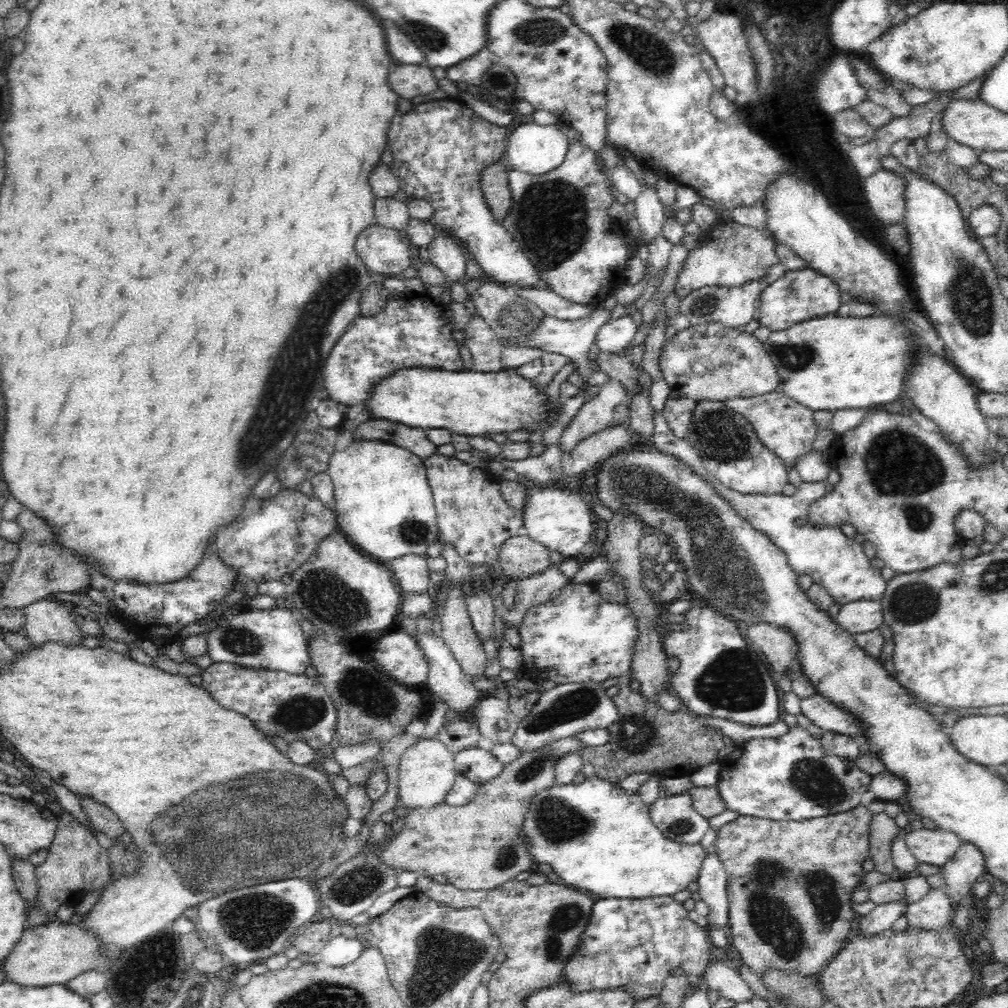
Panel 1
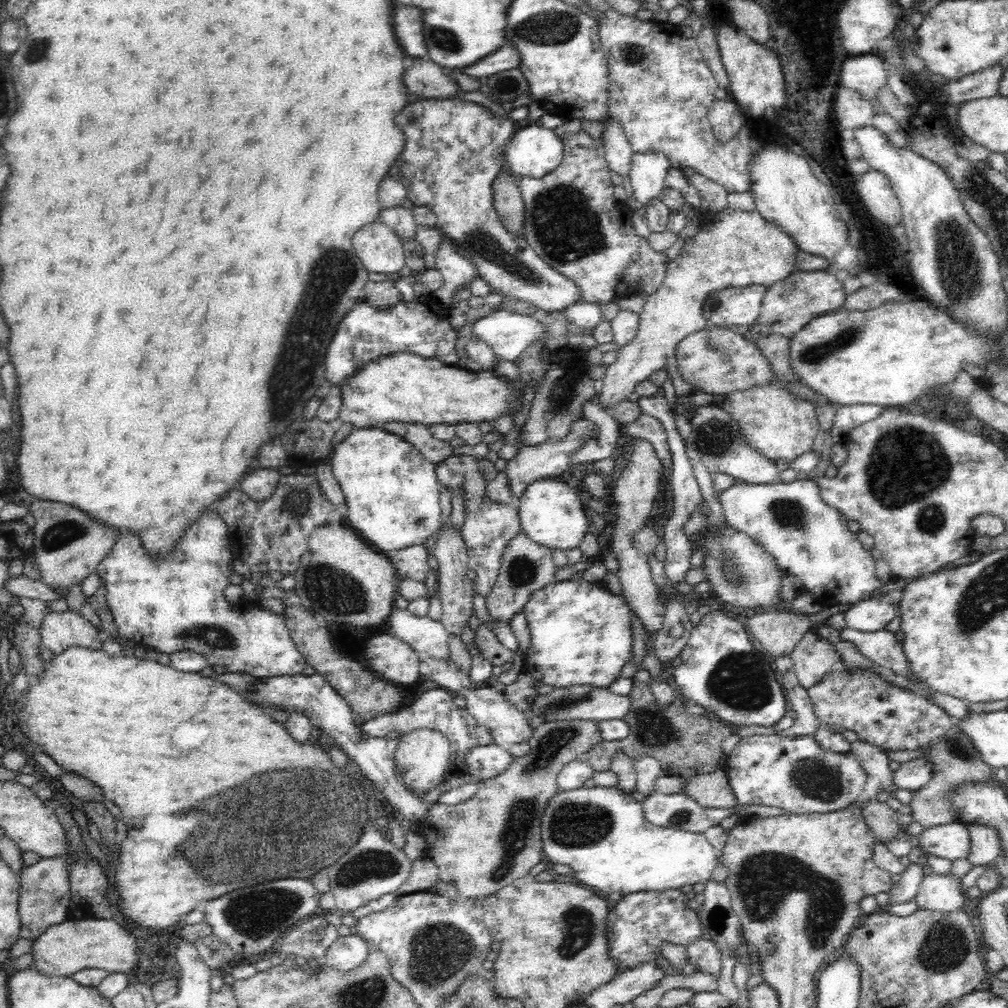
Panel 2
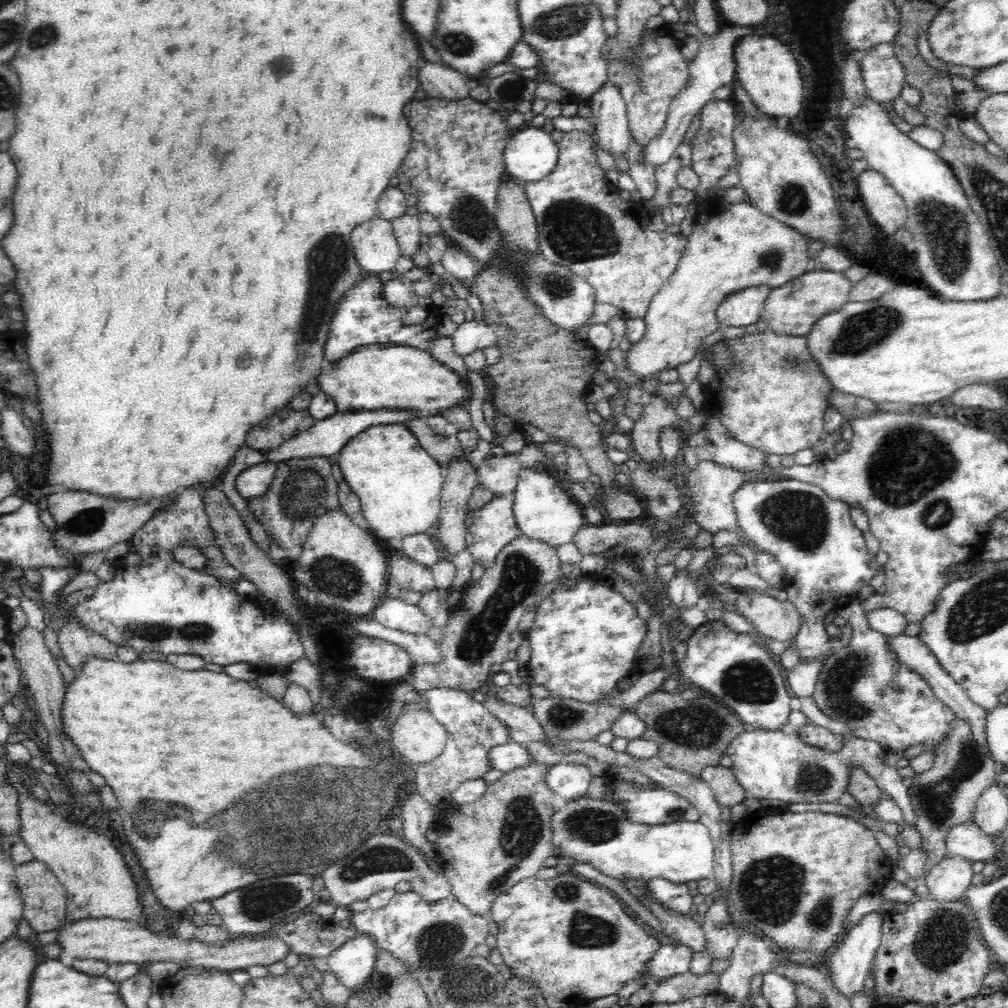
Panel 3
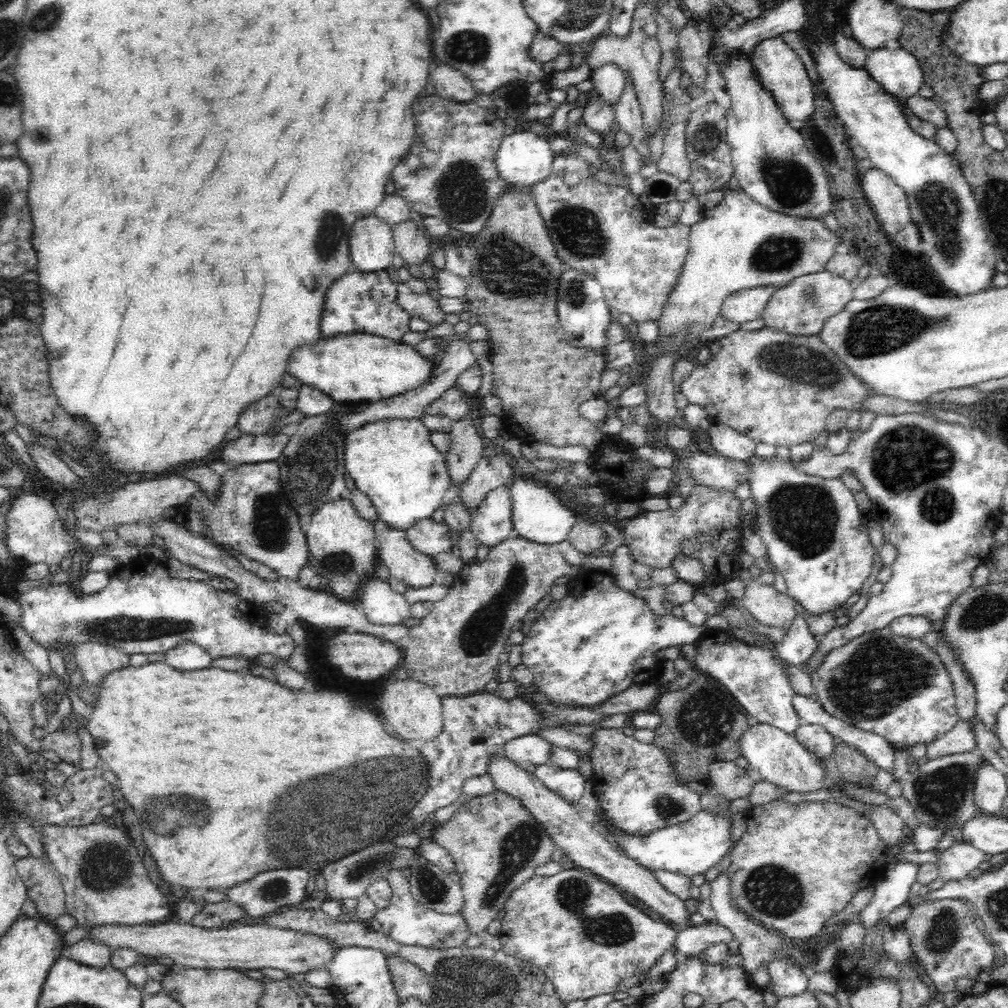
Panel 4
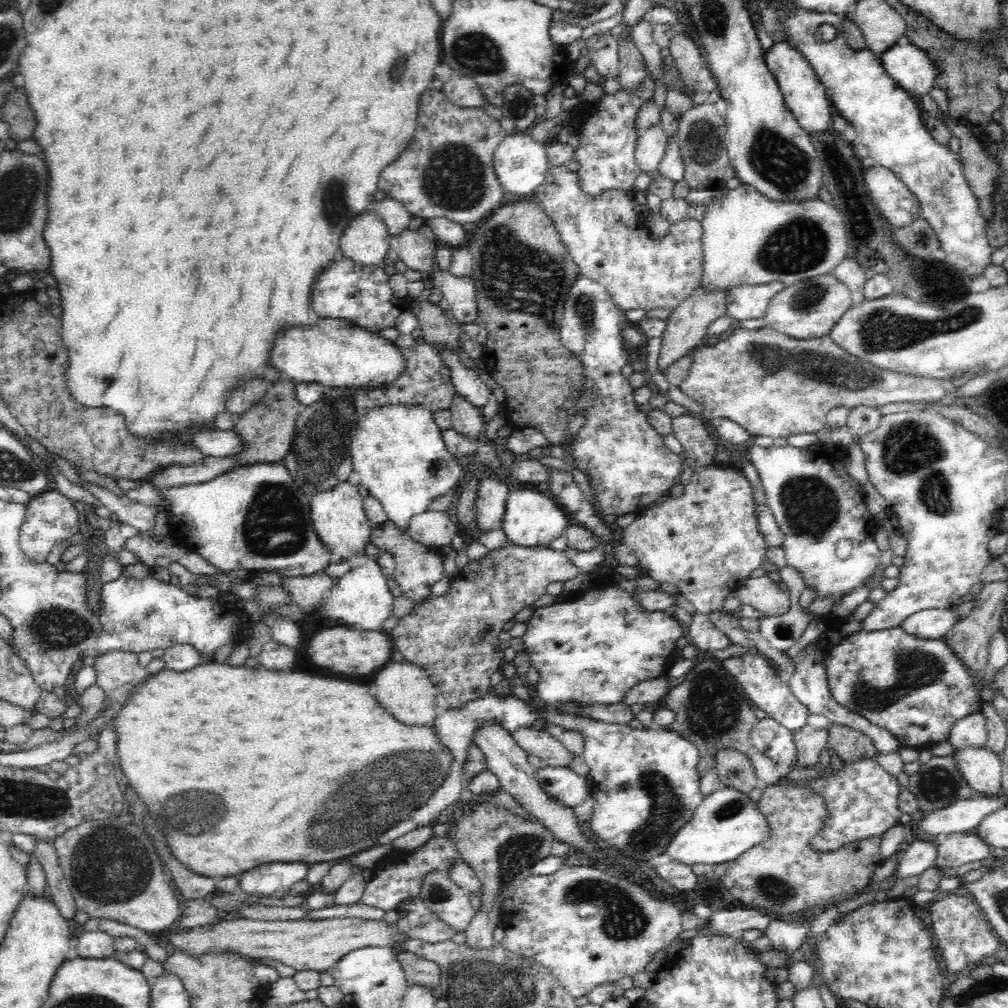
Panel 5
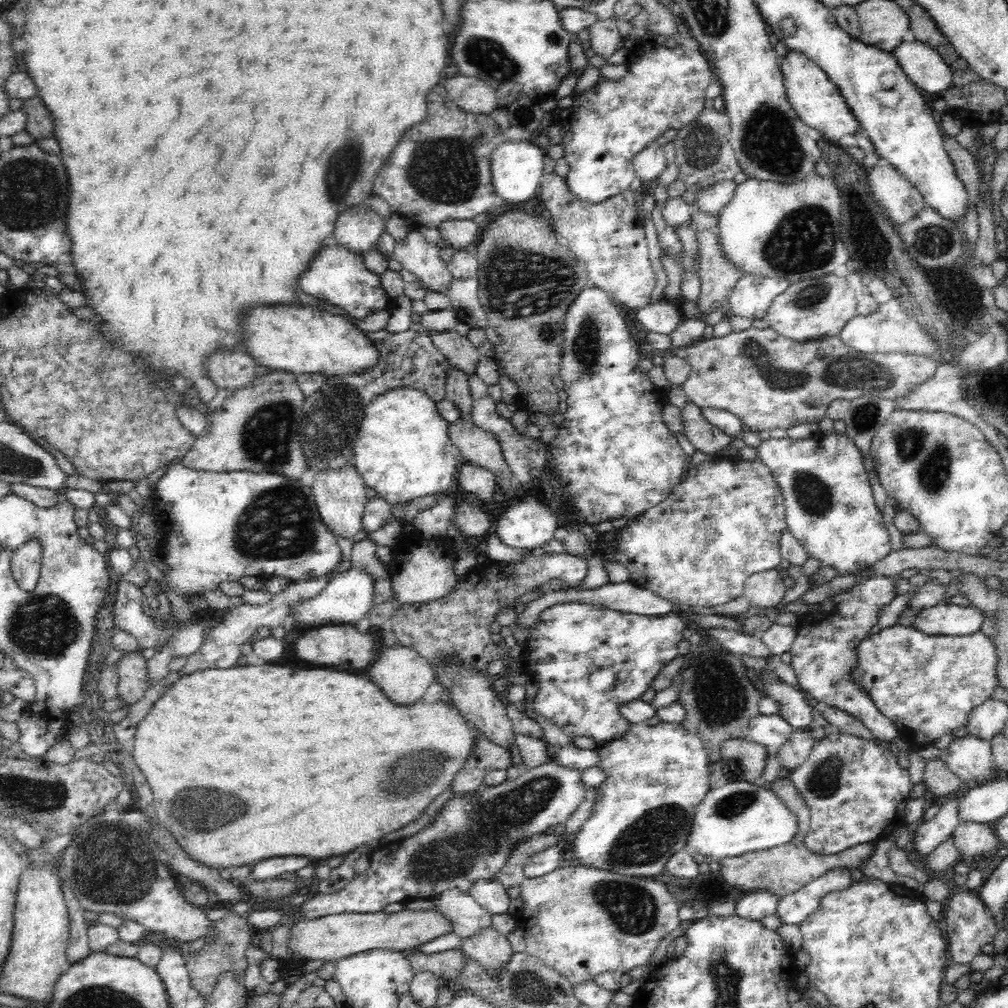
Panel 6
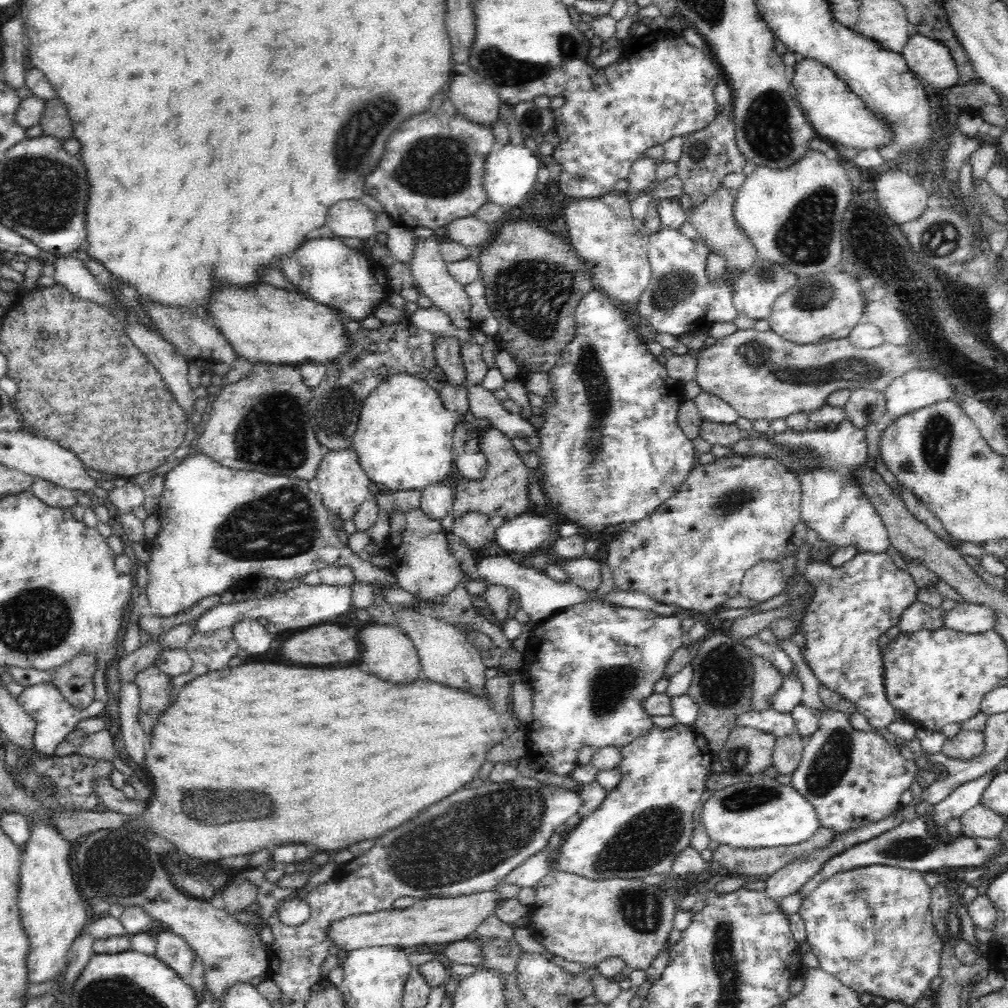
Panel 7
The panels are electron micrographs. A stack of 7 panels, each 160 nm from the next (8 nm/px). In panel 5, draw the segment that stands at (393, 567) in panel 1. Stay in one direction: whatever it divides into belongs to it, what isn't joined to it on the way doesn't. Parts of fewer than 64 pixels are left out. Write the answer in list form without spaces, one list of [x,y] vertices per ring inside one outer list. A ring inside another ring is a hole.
[[[426,511],[416,514],[409,522],[407,531],[416,542],[424,546],[451,546],[458,528],[448,512]]]

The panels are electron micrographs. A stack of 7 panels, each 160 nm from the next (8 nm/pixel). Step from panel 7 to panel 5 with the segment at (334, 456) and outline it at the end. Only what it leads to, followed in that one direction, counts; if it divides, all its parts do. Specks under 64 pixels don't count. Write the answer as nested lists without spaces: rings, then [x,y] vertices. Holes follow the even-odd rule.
[[[346,480],[340,482],[336,487],[319,491],[312,496],[311,519],[314,530],[321,539],[321,543],[330,551],[330,555],[336,554],[342,561],[350,561],[354,557],[363,556],[366,544],[370,541],[373,526],[362,505],[363,498],[360,496],[357,486],[353,486]]]

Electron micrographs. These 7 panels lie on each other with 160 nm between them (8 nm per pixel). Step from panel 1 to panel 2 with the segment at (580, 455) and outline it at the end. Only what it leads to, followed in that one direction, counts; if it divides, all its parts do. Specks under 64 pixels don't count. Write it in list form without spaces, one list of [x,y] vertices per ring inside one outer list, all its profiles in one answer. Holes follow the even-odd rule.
[[[580,418],[571,424],[570,433],[565,438],[558,441],[547,441],[537,446],[526,446],[518,450],[517,456],[508,461],[508,466],[504,471],[508,481],[508,489],[512,492],[513,497],[522,497],[526,488],[536,479],[554,478],[564,474],[572,466],[570,463],[571,455],[579,452],[585,446],[581,442],[582,437],[590,433],[594,427],[595,424],[592,421]]]

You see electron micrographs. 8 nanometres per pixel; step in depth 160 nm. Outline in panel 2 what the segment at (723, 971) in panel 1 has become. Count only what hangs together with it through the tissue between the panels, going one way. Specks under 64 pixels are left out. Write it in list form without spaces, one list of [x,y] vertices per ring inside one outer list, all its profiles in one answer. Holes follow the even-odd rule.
[[[704,938],[698,939],[686,947],[686,950],[688,963],[697,971],[712,975],[716,980],[720,979],[722,955],[714,942]]]

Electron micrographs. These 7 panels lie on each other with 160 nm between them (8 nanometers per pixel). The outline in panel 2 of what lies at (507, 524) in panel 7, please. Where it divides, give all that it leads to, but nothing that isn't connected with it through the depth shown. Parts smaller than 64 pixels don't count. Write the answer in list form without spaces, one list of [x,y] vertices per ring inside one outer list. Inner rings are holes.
[[[552,478],[536,479],[518,498],[519,519],[523,532],[532,541],[554,550],[579,546],[584,534],[592,530],[590,515],[577,492],[564,482]]]

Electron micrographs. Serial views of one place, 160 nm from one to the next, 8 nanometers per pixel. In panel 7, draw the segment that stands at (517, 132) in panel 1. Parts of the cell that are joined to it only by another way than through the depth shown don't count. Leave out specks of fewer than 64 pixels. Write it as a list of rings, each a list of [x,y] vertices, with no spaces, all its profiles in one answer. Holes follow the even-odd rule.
[[[508,143],[503,147],[496,147],[485,158],[482,168],[482,186],[488,202],[500,206],[518,206],[526,198],[532,185],[536,181],[536,172],[542,166],[541,157],[534,155],[526,145]]]

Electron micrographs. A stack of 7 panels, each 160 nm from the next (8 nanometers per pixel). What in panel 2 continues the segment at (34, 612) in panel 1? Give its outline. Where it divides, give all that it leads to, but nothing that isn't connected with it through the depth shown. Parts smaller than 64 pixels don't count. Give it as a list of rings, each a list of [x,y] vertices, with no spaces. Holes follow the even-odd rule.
[[[75,611],[55,612],[44,615],[39,626],[42,645],[54,654],[68,647],[100,649],[108,634],[97,631],[86,618]]]

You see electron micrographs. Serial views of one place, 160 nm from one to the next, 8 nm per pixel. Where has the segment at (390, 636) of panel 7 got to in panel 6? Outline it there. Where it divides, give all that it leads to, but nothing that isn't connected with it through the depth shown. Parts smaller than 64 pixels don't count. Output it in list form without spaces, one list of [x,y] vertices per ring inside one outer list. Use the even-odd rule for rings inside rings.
[[[383,644],[378,648],[374,662],[368,666],[366,672],[370,680],[386,694],[386,698],[390,698],[392,702],[400,702],[402,706],[416,703],[426,694],[430,684],[435,682],[434,670],[430,662],[408,646],[388,647]]]

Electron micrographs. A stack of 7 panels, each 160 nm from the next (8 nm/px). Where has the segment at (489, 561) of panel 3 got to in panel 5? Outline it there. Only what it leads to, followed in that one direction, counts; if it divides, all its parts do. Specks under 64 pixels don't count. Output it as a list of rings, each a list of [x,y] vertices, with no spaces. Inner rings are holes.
[[[480,480],[475,505],[475,520],[478,530],[490,532],[502,528],[502,518],[506,512],[507,499],[510,493],[508,482],[498,480]]]

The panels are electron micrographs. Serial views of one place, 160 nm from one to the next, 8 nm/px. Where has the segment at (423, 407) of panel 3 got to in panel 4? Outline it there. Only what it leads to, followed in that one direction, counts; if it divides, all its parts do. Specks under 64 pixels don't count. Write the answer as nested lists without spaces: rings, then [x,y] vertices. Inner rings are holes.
[[[355,331],[330,338],[321,336],[318,342],[298,346],[287,359],[286,370],[301,384],[325,392],[335,402],[369,404],[422,386],[434,367],[435,363],[426,359],[416,346]]]

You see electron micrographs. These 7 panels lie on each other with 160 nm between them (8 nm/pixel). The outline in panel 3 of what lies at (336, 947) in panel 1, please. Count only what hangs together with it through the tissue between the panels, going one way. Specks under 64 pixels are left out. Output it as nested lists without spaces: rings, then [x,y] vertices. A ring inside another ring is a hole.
[[[356,935],[327,956],[328,971],[356,993],[370,982],[377,962],[378,950],[369,935]]]

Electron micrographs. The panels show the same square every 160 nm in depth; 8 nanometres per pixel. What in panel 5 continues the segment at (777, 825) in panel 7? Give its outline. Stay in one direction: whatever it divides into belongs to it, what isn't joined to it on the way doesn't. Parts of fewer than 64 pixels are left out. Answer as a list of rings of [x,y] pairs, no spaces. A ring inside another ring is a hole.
[[[721,786],[710,795],[703,798],[703,802],[696,808],[692,818],[677,832],[673,840],[665,848],[663,859],[673,859],[676,862],[684,862],[692,866],[693,864],[720,864],[738,858],[748,849],[760,845],[769,837],[769,819],[761,813],[760,806],[752,803],[747,794],[742,794],[734,787]]]

